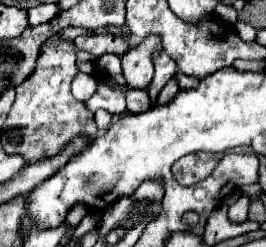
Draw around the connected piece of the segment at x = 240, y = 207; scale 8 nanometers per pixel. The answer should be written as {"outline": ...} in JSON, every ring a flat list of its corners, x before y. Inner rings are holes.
{"outline":[[243,195,235,203,229,205,229,219,233,223,243,223,247,221,247,211,249,211,249,199]]}

